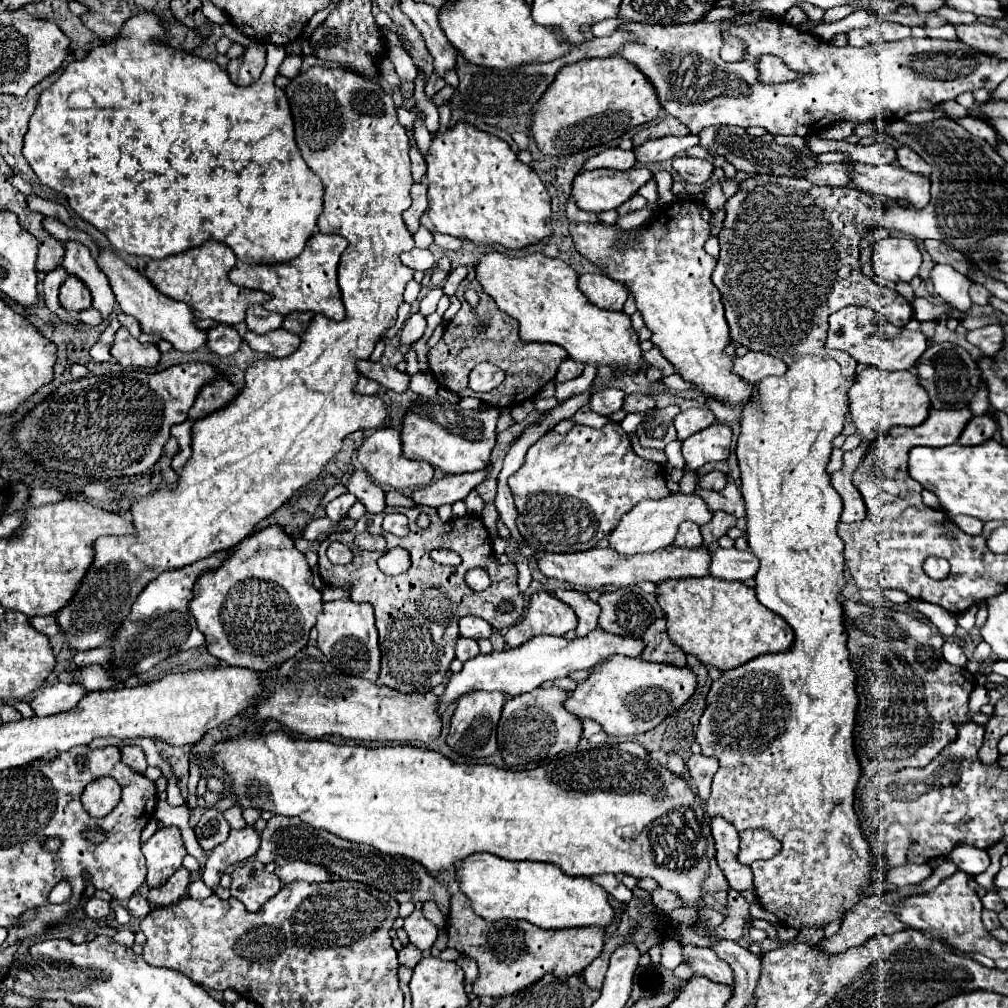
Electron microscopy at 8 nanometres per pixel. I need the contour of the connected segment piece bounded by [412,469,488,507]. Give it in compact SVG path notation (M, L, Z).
M488 469L474 471L474 473L462 473L462 475L444 475L440 481L430 483L428 487L416 489L412 493L412 501L416 505L428 505L428 507L440 507L444 503L456 503L462 501L478 483L484 481Z

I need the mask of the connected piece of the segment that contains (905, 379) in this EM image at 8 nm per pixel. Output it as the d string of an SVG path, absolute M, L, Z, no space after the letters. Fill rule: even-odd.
M864 367L864 371L856 375L856 383L848 391L848 407L856 429L866 439L878 441L896 425L922 425L930 413L930 399L918 377L910 371L882 371L876 367Z

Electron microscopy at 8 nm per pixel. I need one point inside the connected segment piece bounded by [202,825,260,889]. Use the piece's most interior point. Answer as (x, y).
(242, 844)

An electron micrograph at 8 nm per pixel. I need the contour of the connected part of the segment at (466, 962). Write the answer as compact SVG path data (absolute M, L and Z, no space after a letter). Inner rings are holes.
M460 955L460 957L456 959L456 963L464 969L464 979L466 979L466 983L472 985L474 979L478 977L478 967L476 967L476 963L474 963L470 957L466 957L466 955Z

